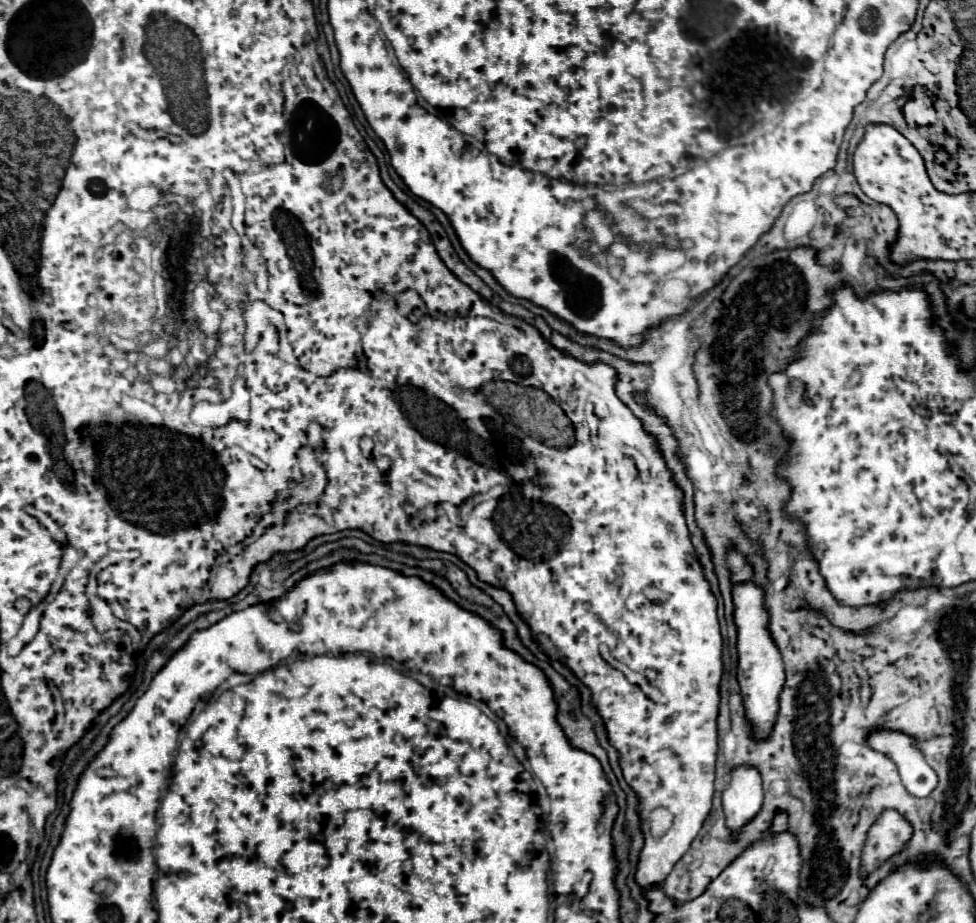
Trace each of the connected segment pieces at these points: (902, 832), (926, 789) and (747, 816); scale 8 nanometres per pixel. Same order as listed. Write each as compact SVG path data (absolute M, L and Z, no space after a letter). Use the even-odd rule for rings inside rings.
M884 810L866 834L866 842L860 856L862 877L872 874L892 856L900 854L910 838L912 838L912 824L900 812Z
M880 730L868 736L868 744L884 752L898 764L902 784L912 796L930 796L938 784L936 772L926 764L920 750L914 748L914 740L902 732Z
M752 766L732 770L732 780L726 792L722 794L724 814L726 814L726 828L730 830L732 838L740 834L740 830L754 820L760 812L764 802L762 778L760 772Z

